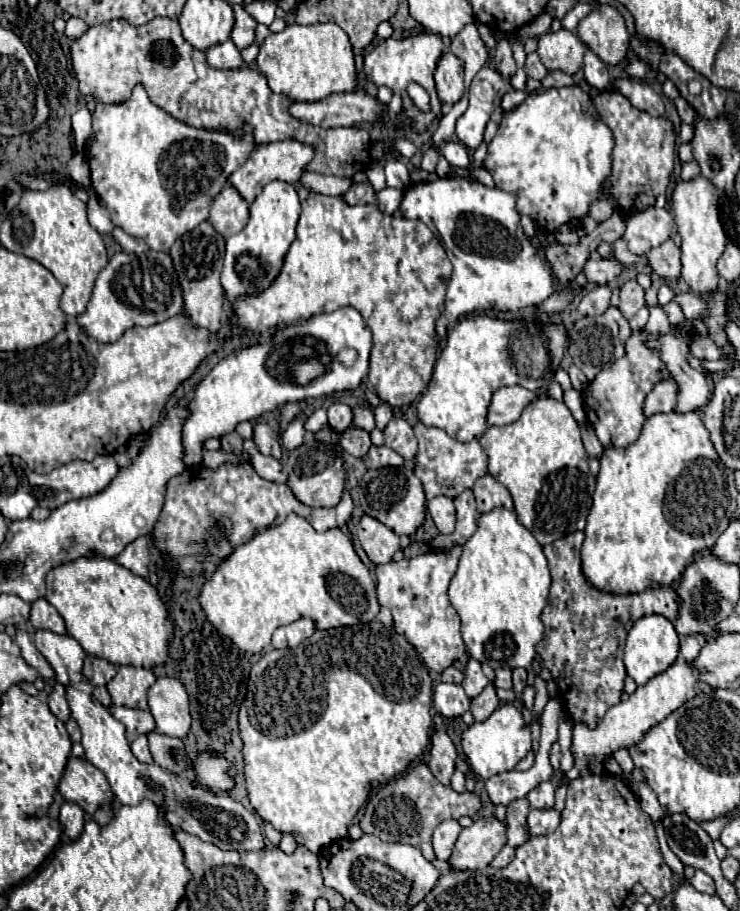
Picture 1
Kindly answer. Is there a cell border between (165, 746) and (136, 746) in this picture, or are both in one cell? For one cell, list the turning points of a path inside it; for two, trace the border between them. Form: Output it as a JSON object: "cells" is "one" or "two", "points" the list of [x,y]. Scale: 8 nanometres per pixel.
{"cells":"two","points":[[147,736],[150,752],[153,756],[154,762]]}

